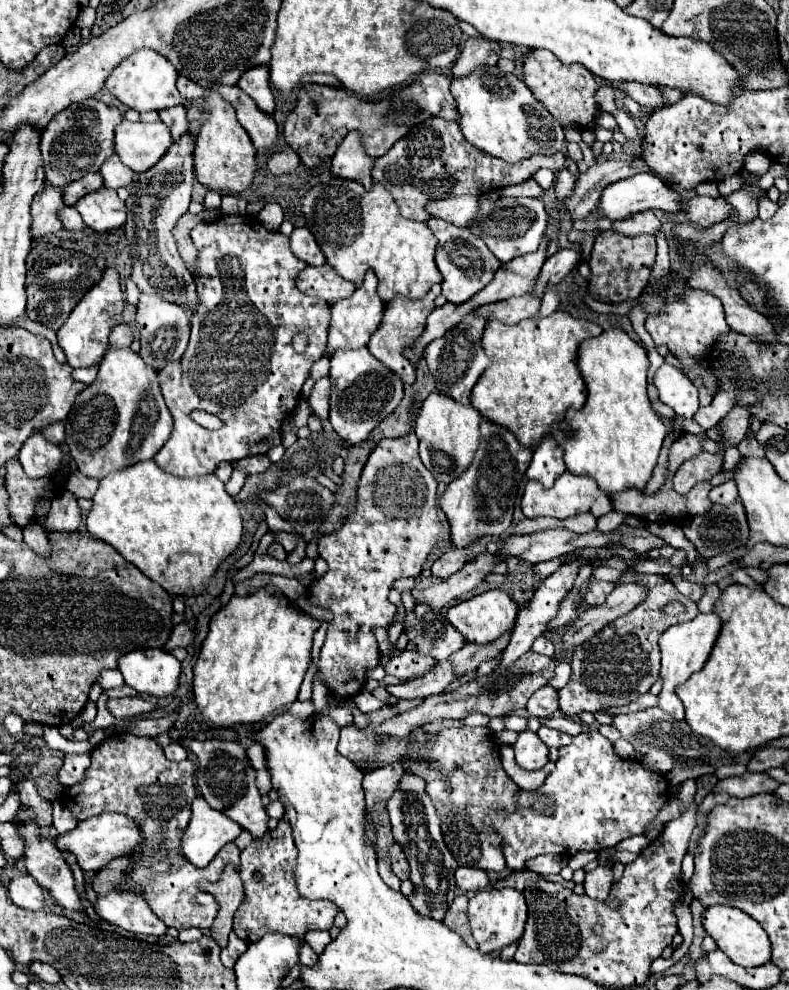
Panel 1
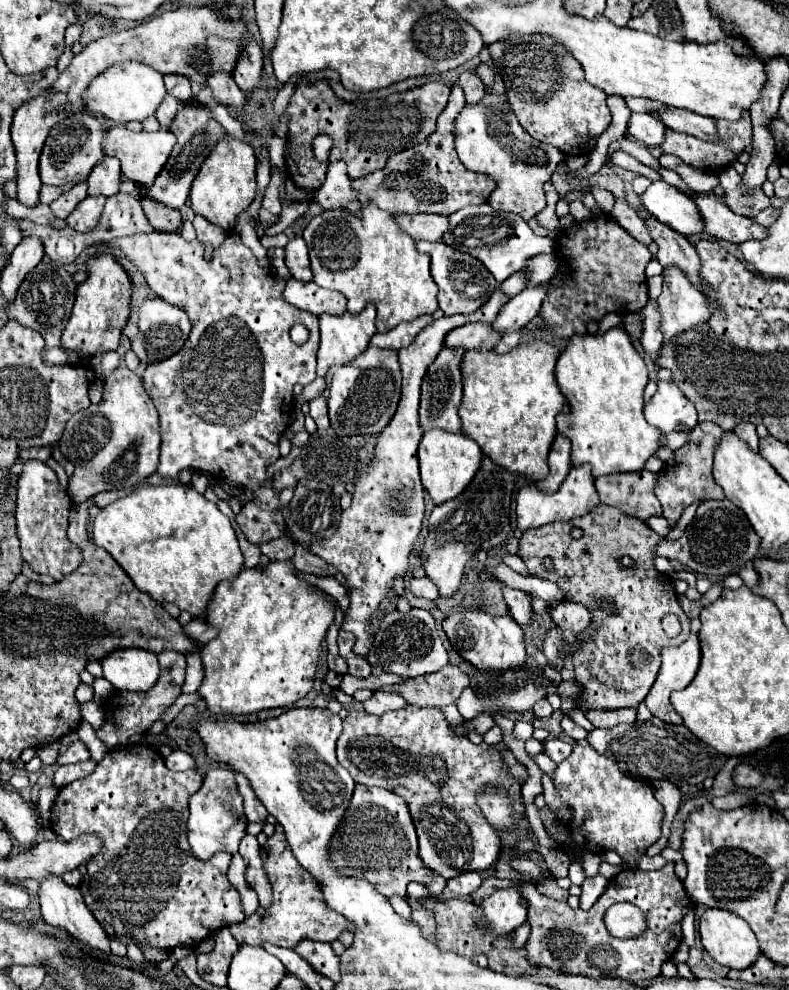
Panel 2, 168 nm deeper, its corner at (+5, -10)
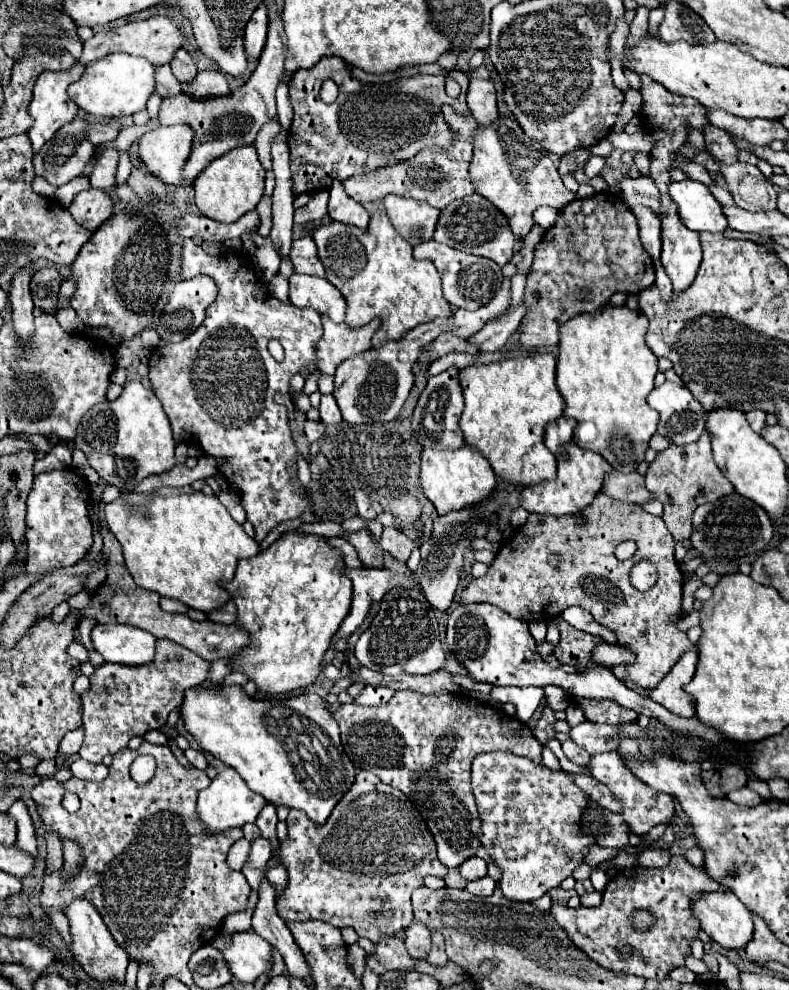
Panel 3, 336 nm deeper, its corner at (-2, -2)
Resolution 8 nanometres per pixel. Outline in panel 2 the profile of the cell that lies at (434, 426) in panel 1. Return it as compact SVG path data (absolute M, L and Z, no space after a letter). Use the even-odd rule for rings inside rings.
M428 429L424 431L424 437L418 445L418 459L420 459L420 477L424 489L430 493L432 501L436 505L454 499L458 493L462 493L472 477L476 475L482 451L476 445L476 441L468 439L464 433L448 433L446 429Z

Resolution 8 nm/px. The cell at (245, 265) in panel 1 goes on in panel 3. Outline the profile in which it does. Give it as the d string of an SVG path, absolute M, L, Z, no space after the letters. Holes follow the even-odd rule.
M185 239L181 253L181 279L191 279L195 275L213 277L219 287L219 295L207 309L203 325L191 337L181 343L167 343L153 349L149 359L149 379L171 421L173 437L177 441L195 441L217 461L219 473L239 491L247 521L255 527L255 541L261 545L275 525L301 517L307 507L307 497L299 487L295 487L289 473L289 463L297 461L297 447L289 431L289 411L283 403L275 401L275 395L289 393L291 375L305 371L309 363L317 363L315 345L323 333L321 321L319 313L313 309L299 309L291 303L281 303L275 297L265 297L261 301L255 299L253 293L259 287L259 281L251 257L241 253L213 257L191 239ZM271 339L277 339L283 345L283 363L277 363L269 355L267 343Z

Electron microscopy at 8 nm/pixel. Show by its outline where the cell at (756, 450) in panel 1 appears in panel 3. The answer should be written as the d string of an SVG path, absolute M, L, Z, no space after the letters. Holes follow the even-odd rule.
M755 409L755 411L749 411L749 413L747 413L747 421L749 421L751 429L753 429L753 431L757 431L757 433L765 427L765 417L767 417L767 413L763 413L763 411L759 411L759 409Z

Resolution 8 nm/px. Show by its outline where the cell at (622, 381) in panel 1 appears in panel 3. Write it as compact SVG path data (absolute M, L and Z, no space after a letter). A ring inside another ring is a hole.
M603 305L599 313L579 313L559 329L559 355L557 355L557 389L565 399L565 417L577 419L573 441L589 451L599 453L613 469L633 473L643 461L649 439L657 431L659 415L647 405L647 395L653 389L657 375L657 357L645 345L647 317L641 311L631 311L625 305Z

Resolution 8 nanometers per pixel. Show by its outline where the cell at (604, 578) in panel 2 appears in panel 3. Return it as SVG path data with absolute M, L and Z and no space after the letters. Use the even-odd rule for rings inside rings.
M597 493L593 503L587 505L587 509L581 509L583 517L587 517L585 525L577 523L577 515L537 515L531 513L527 517L527 523L517 527L511 537L505 537L501 543L501 549L495 557L495 561L489 565L489 571L479 577L471 579L469 585L461 591L459 603L469 605L469 603L489 603L499 607L501 611L509 613L515 619L523 621L551 621L551 617L557 617L563 613L565 607L577 605L595 617L597 623L609 627L611 631L617 633L619 645L631 649L637 657L633 665L615 665L611 671L617 679L631 679L639 687L657 687L657 683L671 671L671 667L679 661L679 657L687 651L691 651L695 645L687 639L685 633L675 629L675 623L671 623L671 615L681 617L681 593L683 593L683 573L673 557L675 553L675 541L671 533L665 527L665 521L661 517L645 513L639 505L633 503L623 503L607 497L605 493ZM617 541L635 541L637 551L633 553L631 559L619 561L615 557L615 547ZM557 555L559 557L559 567L551 567L549 557ZM641 561L653 561L659 571L659 579L651 591L637 591L629 583L629 571L631 567Z

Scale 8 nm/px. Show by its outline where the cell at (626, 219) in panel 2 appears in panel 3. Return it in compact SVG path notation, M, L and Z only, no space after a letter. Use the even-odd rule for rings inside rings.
M633 207L631 209L637 217L639 229L641 229L641 241L645 251L657 261L659 253L661 253L661 223L659 223L659 215L655 215L651 209L647 207Z

